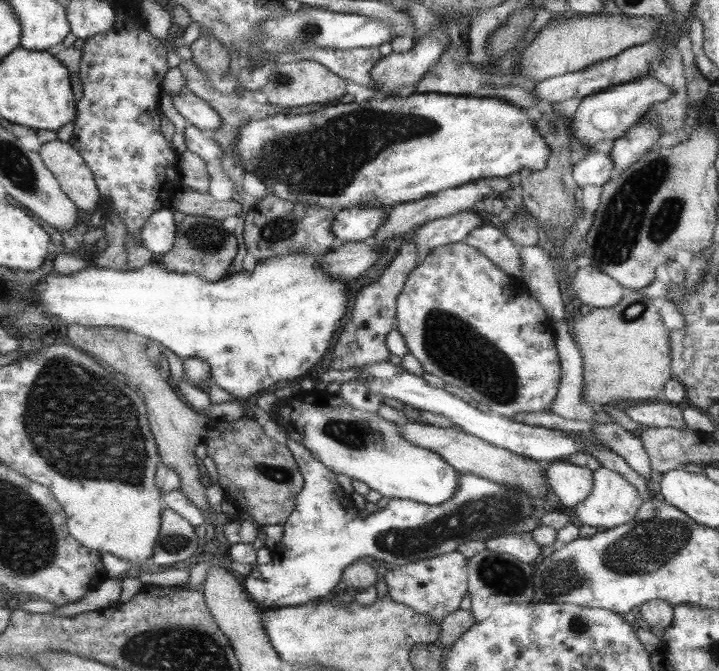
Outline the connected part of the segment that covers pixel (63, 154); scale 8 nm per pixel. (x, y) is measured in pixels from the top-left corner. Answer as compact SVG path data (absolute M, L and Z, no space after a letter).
M59 139L46 142L41 146L39 155L81 213L92 214L102 207L95 175L70 143Z

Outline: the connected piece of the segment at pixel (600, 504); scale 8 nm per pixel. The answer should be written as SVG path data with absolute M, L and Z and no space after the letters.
M601 466L594 472L594 488L591 495L578 503L570 511L573 520L581 525L585 532L592 532L594 528L614 528L630 523L638 514L640 507L643 506L642 493L630 484L626 478L619 473L613 472L609 468Z

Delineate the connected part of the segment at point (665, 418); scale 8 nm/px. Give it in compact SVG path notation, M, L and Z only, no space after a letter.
M653 402L628 408L626 413L634 422L642 424L643 428L649 426L656 426L656 428L672 426L672 428L684 430L684 428L688 427L686 421L683 420L682 410L674 403Z

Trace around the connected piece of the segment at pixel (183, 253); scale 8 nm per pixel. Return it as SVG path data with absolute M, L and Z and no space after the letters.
M186 215L177 224L176 242L172 251L162 255L162 265L172 272L192 272L204 280L216 282L222 280L238 252L238 238L222 226L222 222L206 215Z

